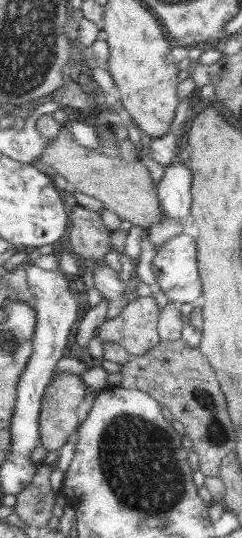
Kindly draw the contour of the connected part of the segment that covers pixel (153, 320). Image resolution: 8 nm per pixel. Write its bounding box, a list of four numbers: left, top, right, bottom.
[98,295,159,356]

